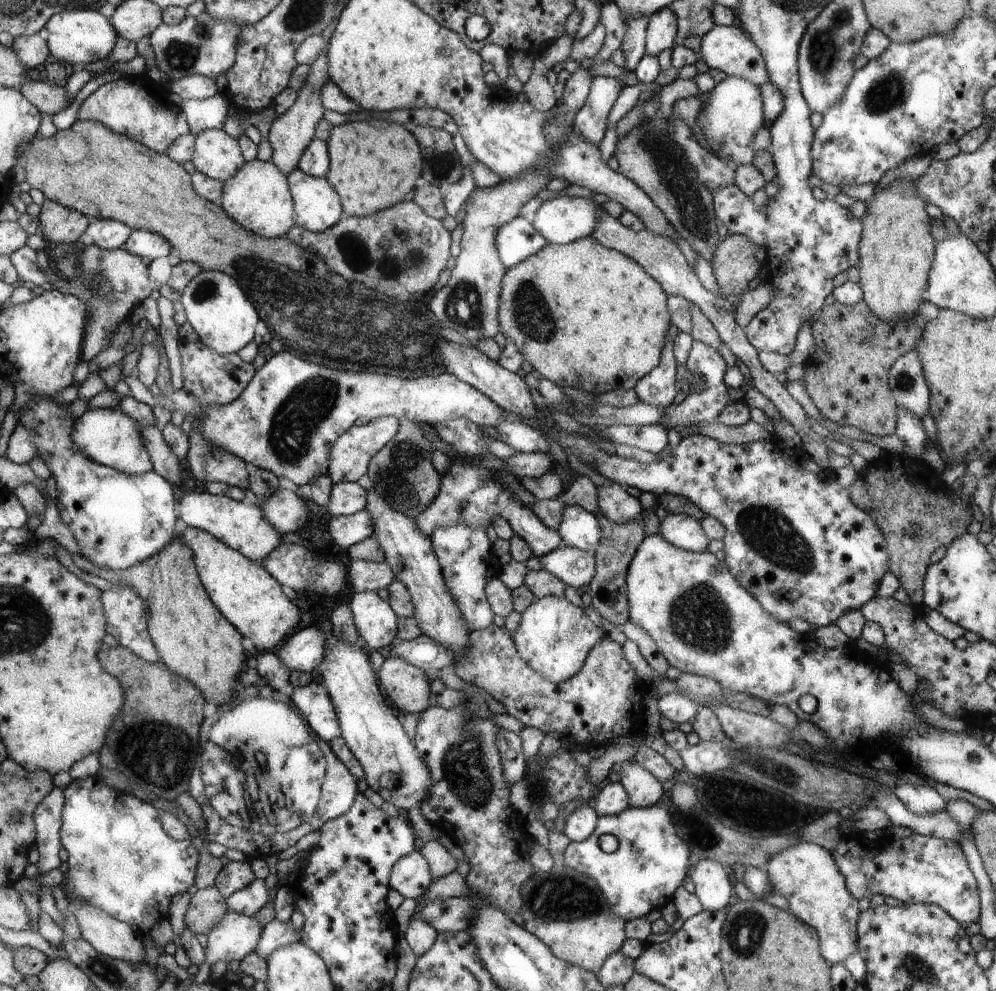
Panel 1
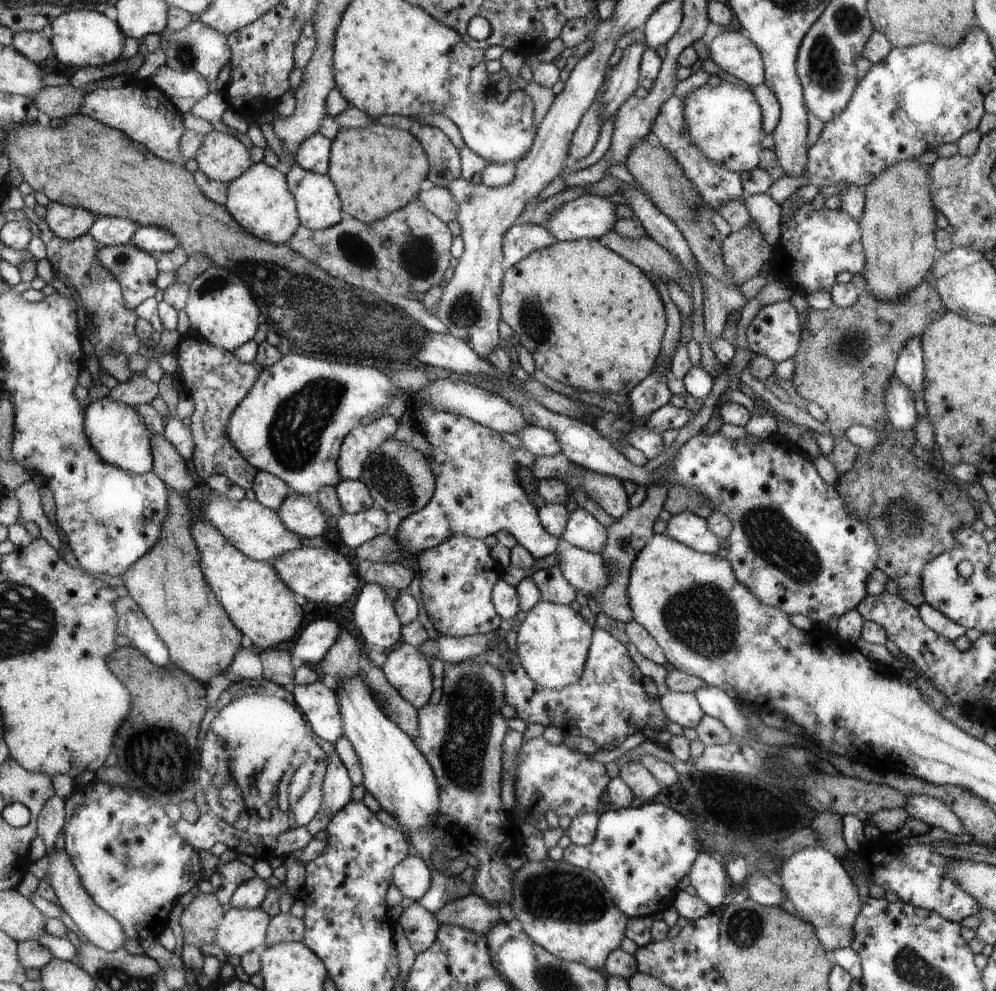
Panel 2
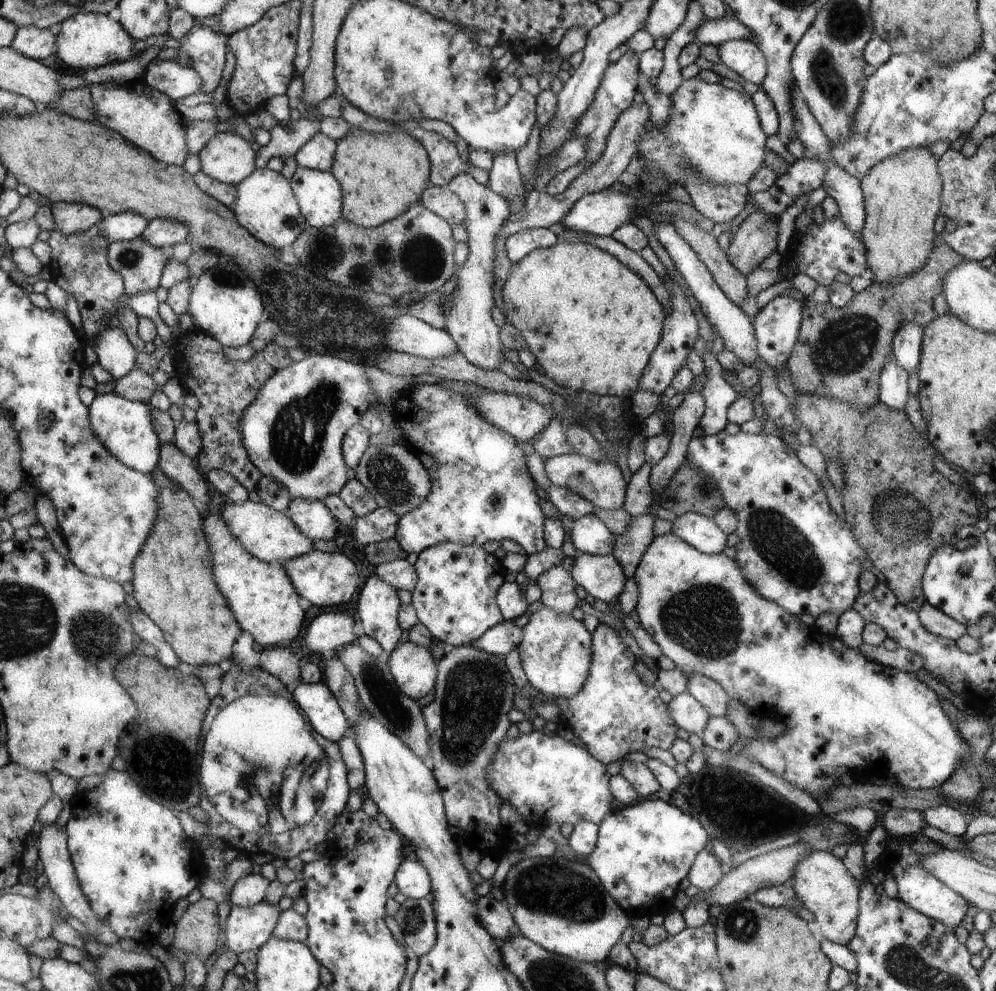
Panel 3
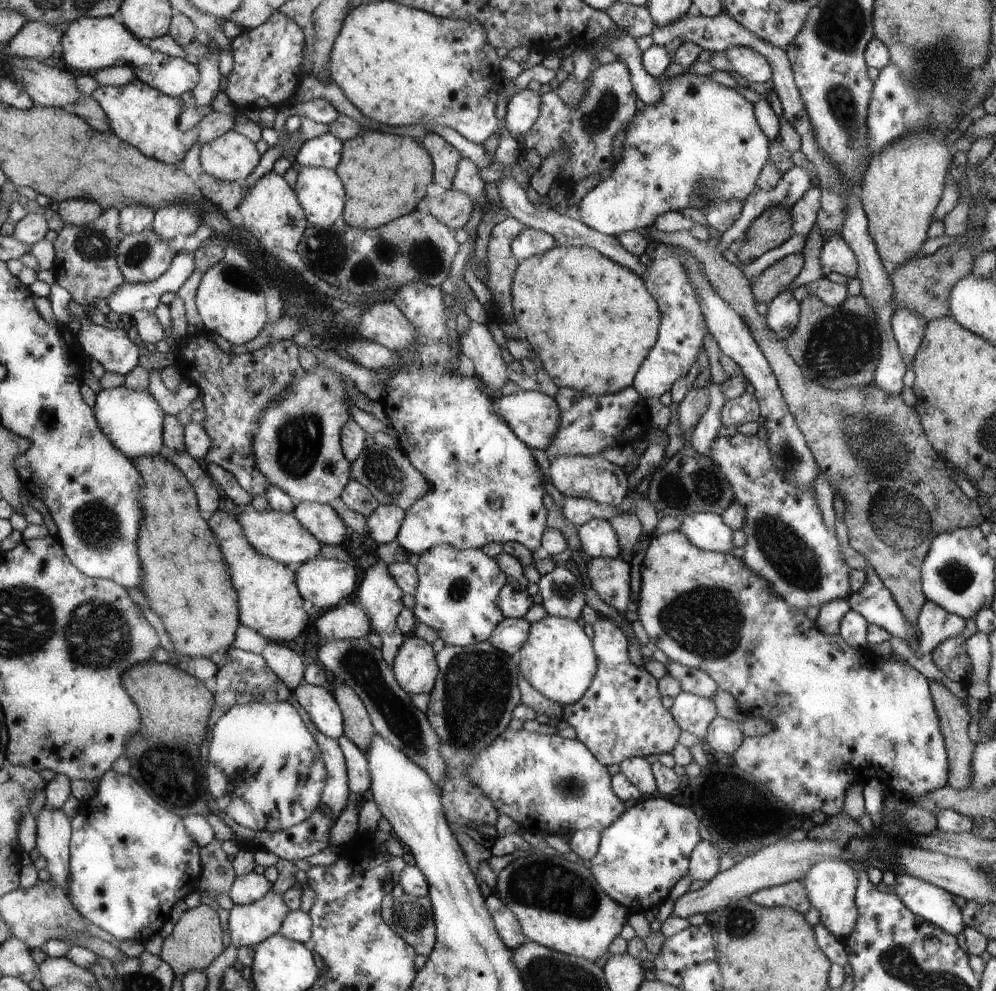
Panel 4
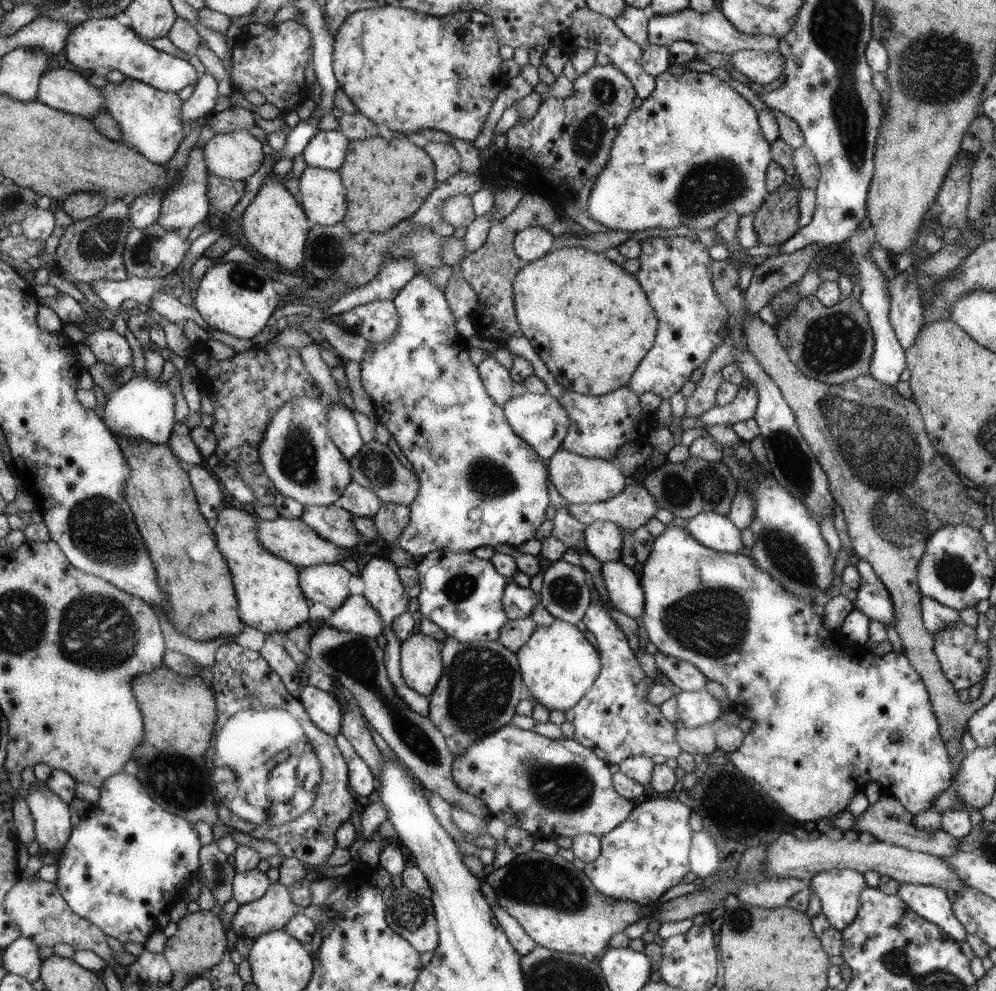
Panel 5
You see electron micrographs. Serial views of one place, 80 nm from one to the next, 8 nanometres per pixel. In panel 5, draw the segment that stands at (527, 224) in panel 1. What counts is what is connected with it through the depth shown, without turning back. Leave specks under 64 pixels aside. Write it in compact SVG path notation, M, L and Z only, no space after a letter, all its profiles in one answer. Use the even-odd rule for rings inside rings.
M526 227L514 235L513 249L523 263L531 263L550 252L554 237L553 230Z

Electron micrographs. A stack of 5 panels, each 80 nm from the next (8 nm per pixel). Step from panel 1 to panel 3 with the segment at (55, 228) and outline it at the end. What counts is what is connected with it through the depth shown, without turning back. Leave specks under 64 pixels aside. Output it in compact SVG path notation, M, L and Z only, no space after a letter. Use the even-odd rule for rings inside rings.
M56 201L51 204L50 208L56 230L67 235L87 231L88 228L110 215L108 211L102 212L92 205L64 201Z

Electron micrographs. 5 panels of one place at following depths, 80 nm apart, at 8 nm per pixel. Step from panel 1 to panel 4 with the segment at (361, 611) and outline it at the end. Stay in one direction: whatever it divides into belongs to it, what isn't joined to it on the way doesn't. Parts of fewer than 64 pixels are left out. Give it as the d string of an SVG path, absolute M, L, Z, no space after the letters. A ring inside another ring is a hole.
M380 562L368 567L364 572L363 582L360 583L359 595L357 599L364 605L368 616L371 617L372 633L378 634L382 639L381 653L386 664L392 668L393 660L397 652L403 646L403 642L408 637L400 632L398 628L398 614L402 614L404 604L402 604L402 591L399 583L388 570L388 565Z

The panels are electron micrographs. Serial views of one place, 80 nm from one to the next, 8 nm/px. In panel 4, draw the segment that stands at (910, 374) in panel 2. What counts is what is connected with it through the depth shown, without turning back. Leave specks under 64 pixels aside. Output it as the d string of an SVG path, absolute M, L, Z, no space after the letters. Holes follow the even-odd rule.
M898 307L891 318L891 327L898 348L908 368L922 344L927 320L917 312Z

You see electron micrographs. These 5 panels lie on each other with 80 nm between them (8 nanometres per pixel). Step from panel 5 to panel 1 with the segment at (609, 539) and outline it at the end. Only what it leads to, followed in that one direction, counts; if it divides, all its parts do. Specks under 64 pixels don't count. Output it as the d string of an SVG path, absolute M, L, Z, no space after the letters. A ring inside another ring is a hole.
M579 505L564 507L563 519L558 531L564 544L583 549L587 553L594 553L601 540L604 540L604 532L599 520Z

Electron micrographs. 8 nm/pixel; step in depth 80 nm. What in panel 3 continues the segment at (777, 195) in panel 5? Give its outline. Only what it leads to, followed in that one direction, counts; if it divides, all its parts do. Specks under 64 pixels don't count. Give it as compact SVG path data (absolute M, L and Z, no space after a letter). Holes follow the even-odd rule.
M764 211L748 213L730 236L726 252L730 262L744 275L754 271L776 252L779 216Z

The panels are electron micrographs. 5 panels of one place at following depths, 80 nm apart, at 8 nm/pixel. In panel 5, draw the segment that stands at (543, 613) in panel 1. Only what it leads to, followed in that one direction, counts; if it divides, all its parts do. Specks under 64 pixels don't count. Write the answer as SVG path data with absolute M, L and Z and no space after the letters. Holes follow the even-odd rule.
M556 619L550 626L538 625L528 642L517 650L516 656L525 687L550 712L566 712L578 704L600 674L601 656L598 656L594 646L590 648L590 642L576 625L560 619Z

